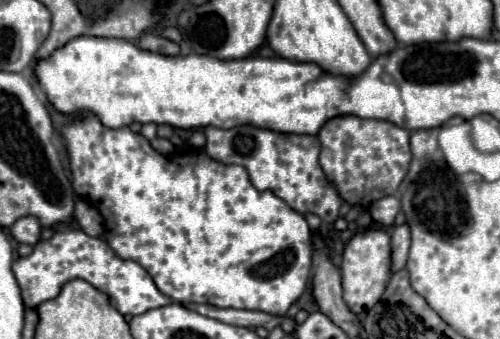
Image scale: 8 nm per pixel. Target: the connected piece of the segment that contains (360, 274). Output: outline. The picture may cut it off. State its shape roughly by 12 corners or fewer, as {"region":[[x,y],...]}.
{"region":[[358,231],[342,253],[344,301],[370,311],[392,275],[390,235]]}

